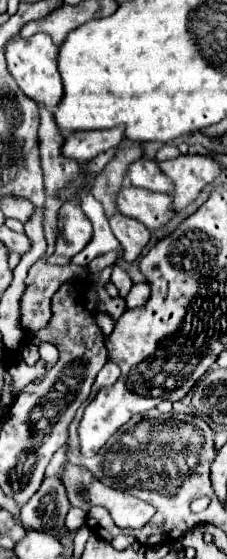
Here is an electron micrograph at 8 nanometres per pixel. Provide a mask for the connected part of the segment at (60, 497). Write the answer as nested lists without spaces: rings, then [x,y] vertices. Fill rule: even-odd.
[[[60,474],[44,478],[40,490],[22,506],[22,522],[34,530],[44,530],[54,536],[70,536],[72,532],[64,526],[70,502],[60,482]]]

